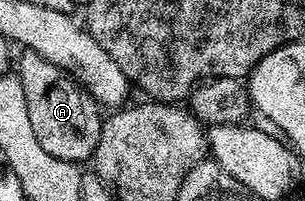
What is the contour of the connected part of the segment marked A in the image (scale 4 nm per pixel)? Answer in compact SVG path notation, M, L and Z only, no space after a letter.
M23 49L20 54L17 57L17 76L25 93L29 127L33 127L37 143L41 143L49 155L62 161L90 162L101 139L104 118L99 117L100 106L78 81L74 81L61 67L49 63L49 59L37 55L31 49Z

